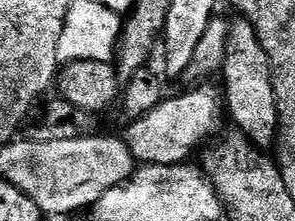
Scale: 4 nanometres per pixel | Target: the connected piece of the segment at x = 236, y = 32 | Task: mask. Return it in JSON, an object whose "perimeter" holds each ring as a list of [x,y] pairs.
{"perimeter":[[[237,16],[229,22],[227,32],[226,56],[220,73],[225,74],[223,102],[227,114],[233,117],[232,125],[240,130],[254,146],[269,148],[277,141],[277,105],[273,77],[269,71],[269,57],[259,44],[255,28],[243,16]]]}

